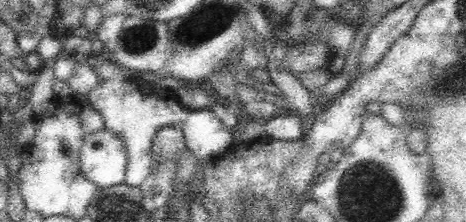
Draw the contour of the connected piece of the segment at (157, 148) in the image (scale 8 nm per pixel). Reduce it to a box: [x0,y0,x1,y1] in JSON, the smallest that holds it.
[151,126,187,174]

